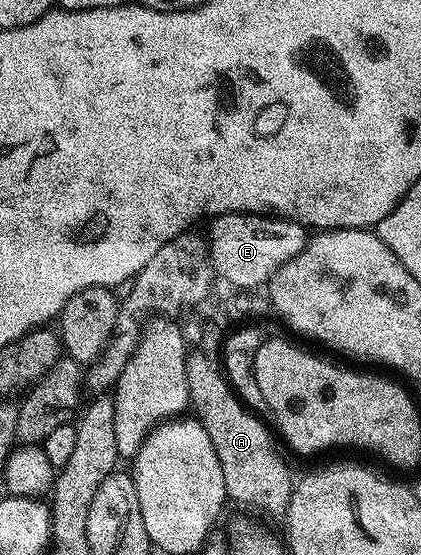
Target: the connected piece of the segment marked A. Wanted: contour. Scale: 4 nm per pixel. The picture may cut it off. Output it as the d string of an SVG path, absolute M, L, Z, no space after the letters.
M199 352L190 353L187 366L187 380L189 384L189 401L192 413L196 421L211 436L211 444L215 448L215 456L219 456L219 468L223 468L223 484L228 501L245 510L254 510L265 518L280 519L285 511L289 509L289 501L293 495L295 477L289 471L283 455L277 451L269 430L264 426L262 419L258 417L238 398L232 389L224 373L215 365L214 359L203 356Z

